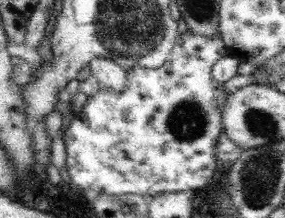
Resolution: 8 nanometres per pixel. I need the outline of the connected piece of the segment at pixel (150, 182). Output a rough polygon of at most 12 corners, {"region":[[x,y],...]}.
{"region":[[178,36],[70,120],[90,194],[203,188],[226,103],[220,36]]}

